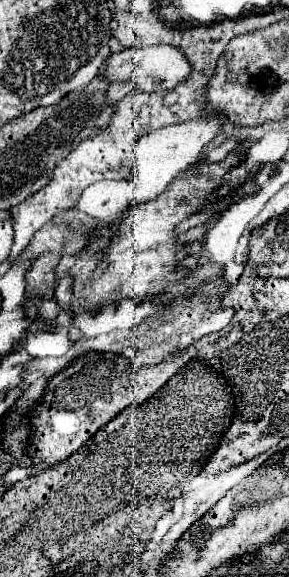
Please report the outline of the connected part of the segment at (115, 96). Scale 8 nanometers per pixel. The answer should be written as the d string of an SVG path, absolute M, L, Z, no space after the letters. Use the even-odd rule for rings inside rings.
M112 82L108 88L108 100L110 102L120 102L128 92L132 92L136 86L132 82Z

